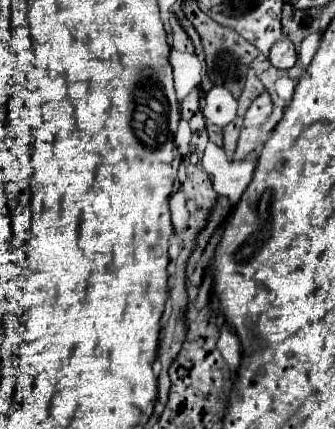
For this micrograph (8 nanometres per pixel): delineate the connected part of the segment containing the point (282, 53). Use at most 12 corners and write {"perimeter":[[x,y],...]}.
{"perimeter":[[281,39],[271,47],[269,61],[277,69],[291,69],[297,61],[295,45]]}

